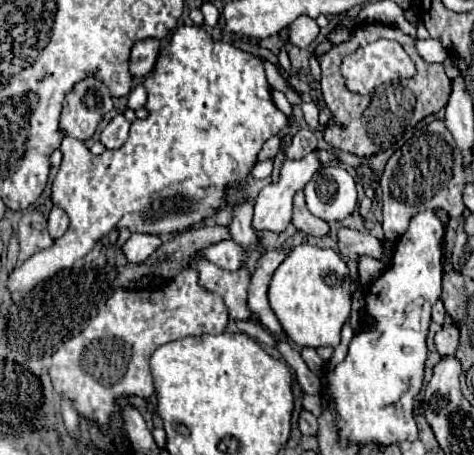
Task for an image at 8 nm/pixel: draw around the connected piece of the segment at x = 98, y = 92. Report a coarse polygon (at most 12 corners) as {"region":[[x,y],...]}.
{"region":[[93,75],[65,97],[61,129],[89,139],[113,109],[109,87]]}

